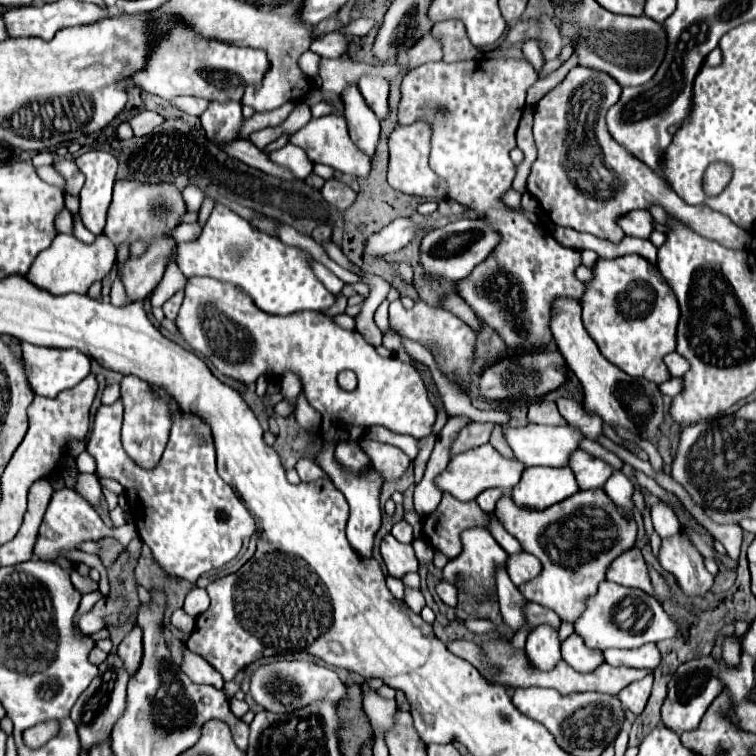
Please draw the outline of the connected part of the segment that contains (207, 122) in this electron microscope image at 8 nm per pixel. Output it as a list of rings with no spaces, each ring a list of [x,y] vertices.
[[[212,101],[200,119],[202,119],[204,133],[212,143],[222,145],[222,143],[232,143],[240,139],[238,135],[244,121],[240,103],[234,103],[234,101],[214,103]]]

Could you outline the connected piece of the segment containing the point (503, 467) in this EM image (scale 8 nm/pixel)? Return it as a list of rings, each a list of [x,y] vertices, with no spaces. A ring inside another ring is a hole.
[[[486,443],[486,445],[480,445],[480,447],[468,449],[464,453],[452,455],[448,467],[436,477],[436,487],[442,493],[450,493],[458,501],[472,501],[482,491],[486,491],[490,487],[498,487],[504,493],[510,493],[512,487],[514,487],[514,483],[518,483],[522,471],[524,471],[524,465],[516,463],[516,459],[514,461],[504,459],[490,443]]]

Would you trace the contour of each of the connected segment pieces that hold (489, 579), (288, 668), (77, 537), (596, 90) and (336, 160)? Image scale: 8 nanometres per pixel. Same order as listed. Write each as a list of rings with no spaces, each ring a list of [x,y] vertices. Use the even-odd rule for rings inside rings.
[[[472,527],[472,529],[462,531],[460,541],[462,541],[462,553],[458,557],[450,559],[448,565],[442,569],[444,579],[458,587],[460,601],[464,601],[466,595],[470,595],[472,599],[484,599],[486,593],[494,589],[494,565],[498,565],[498,563],[506,565],[508,555],[506,555],[506,551],[502,551],[502,547],[498,547],[496,539],[484,527]]]
[[[274,659],[270,663],[260,665],[250,675],[250,695],[252,699],[272,713],[288,713],[290,709],[302,709],[312,701],[332,701],[340,705],[346,701],[346,685],[340,681],[336,671],[318,665],[314,661],[298,661],[298,659]]]
[[[60,489],[60,491],[54,491],[54,495],[48,503],[48,509],[44,513],[38,543],[34,547],[34,557],[40,561],[54,561],[60,557],[62,549],[76,549],[78,543],[82,543],[82,541],[98,541],[102,537],[115,537],[118,542],[127,546],[137,536],[138,532],[133,522],[119,528],[106,527],[104,521],[94,511],[94,507],[84,497],[80,497],[72,489]]]
[[[574,67],[566,75],[566,79],[556,85],[552,91],[548,91],[534,109],[534,139],[538,147],[538,157],[532,163],[530,175],[528,175],[528,191],[530,195],[540,203],[544,213],[552,219],[554,225],[576,229],[580,233],[590,233],[594,237],[620,243],[624,239],[624,231],[618,227],[618,217],[634,211],[634,209],[650,209],[652,205],[660,205],[668,215],[696,231],[698,235],[704,235],[706,239],[718,241],[720,245],[728,249],[750,249],[752,237],[742,231],[738,225],[734,225],[726,215],[716,213],[708,205],[688,205],[684,203],[660,175],[654,175],[650,167],[646,167],[640,159],[630,155],[630,151],[614,141],[612,135],[608,135],[606,127],[606,113],[608,109],[620,99],[622,87],[610,79],[608,73],[588,69],[588,67]]]
[[[326,115],[326,117],[318,117],[312,119],[306,127],[302,127],[300,131],[296,131],[292,135],[292,143],[302,147],[312,163],[322,163],[322,165],[330,165],[340,173],[348,173],[348,175],[356,175],[356,177],[366,177],[370,171],[370,157],[366,155],[366,151],[362,151],[348,135],[348,127],[346,127],[346,119],[340,115]]]

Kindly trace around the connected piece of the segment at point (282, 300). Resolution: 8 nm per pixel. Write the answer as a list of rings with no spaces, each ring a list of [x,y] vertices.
[[[214,207],[200,237],[177,245],[176,262],[187,277],[208,276],[242,287],[264,313],[290,315],[304,309],[328,309],[336,299],[314,277],[310,259],[310,253],[304,249],[284,245],[276,237],[254,229],[232,209]]]

